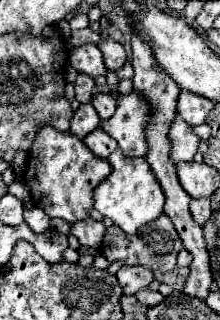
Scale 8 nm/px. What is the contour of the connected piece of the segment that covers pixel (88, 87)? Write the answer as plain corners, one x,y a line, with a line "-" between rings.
79,74
77,80
75,80
75,92
77,92
75,98
79,102
89,102
91,94
93,94
93,88
95,88
95,78
87,76
87,74

